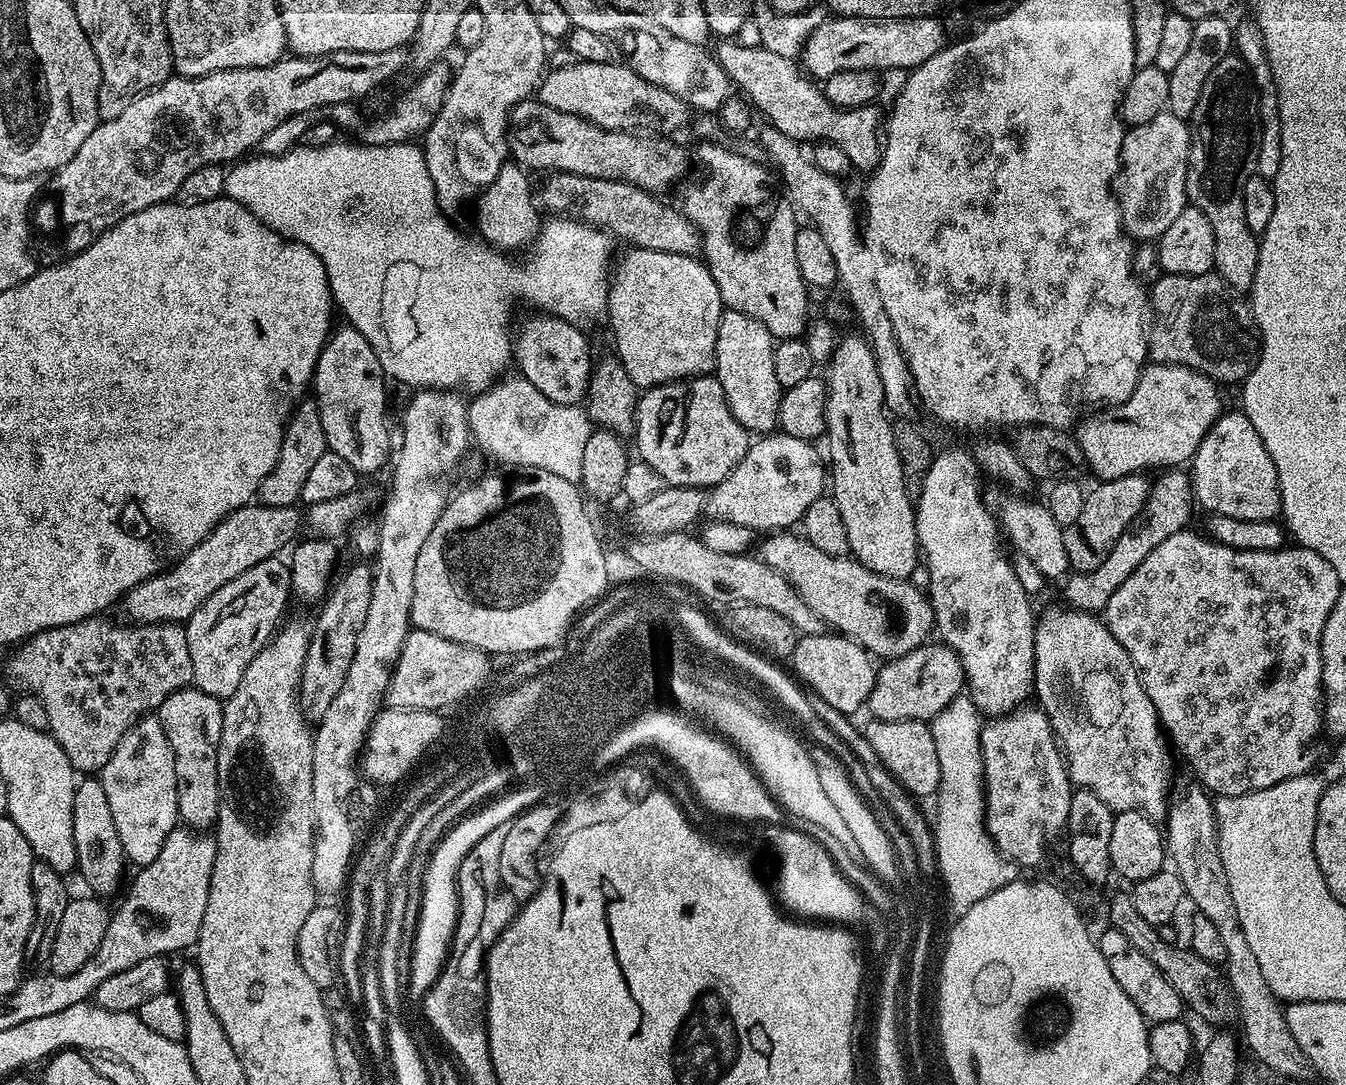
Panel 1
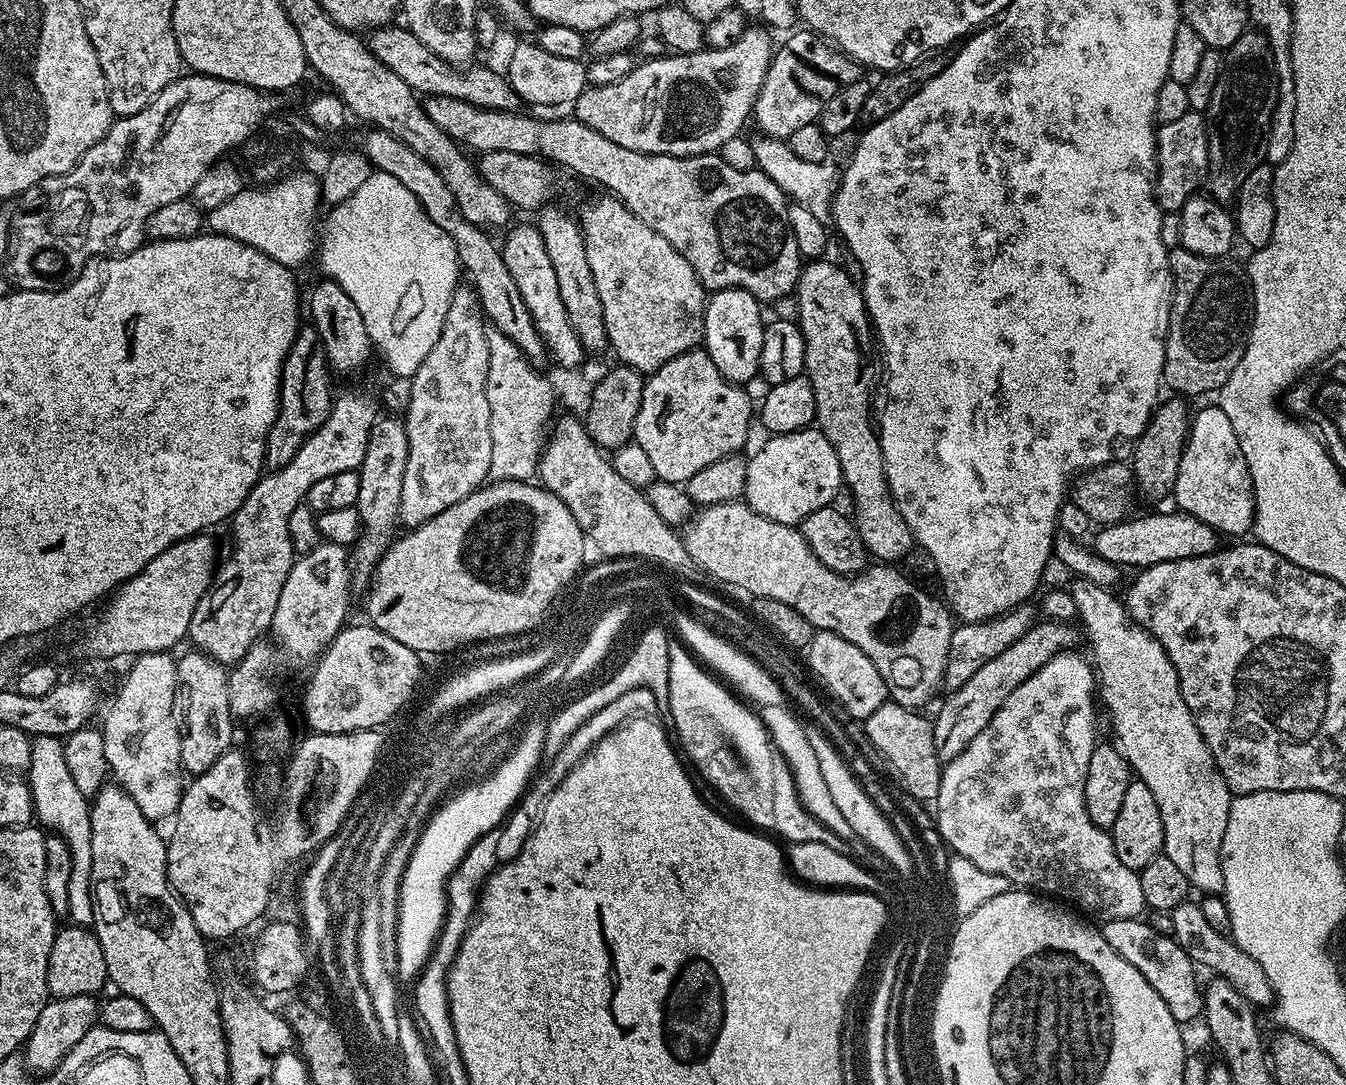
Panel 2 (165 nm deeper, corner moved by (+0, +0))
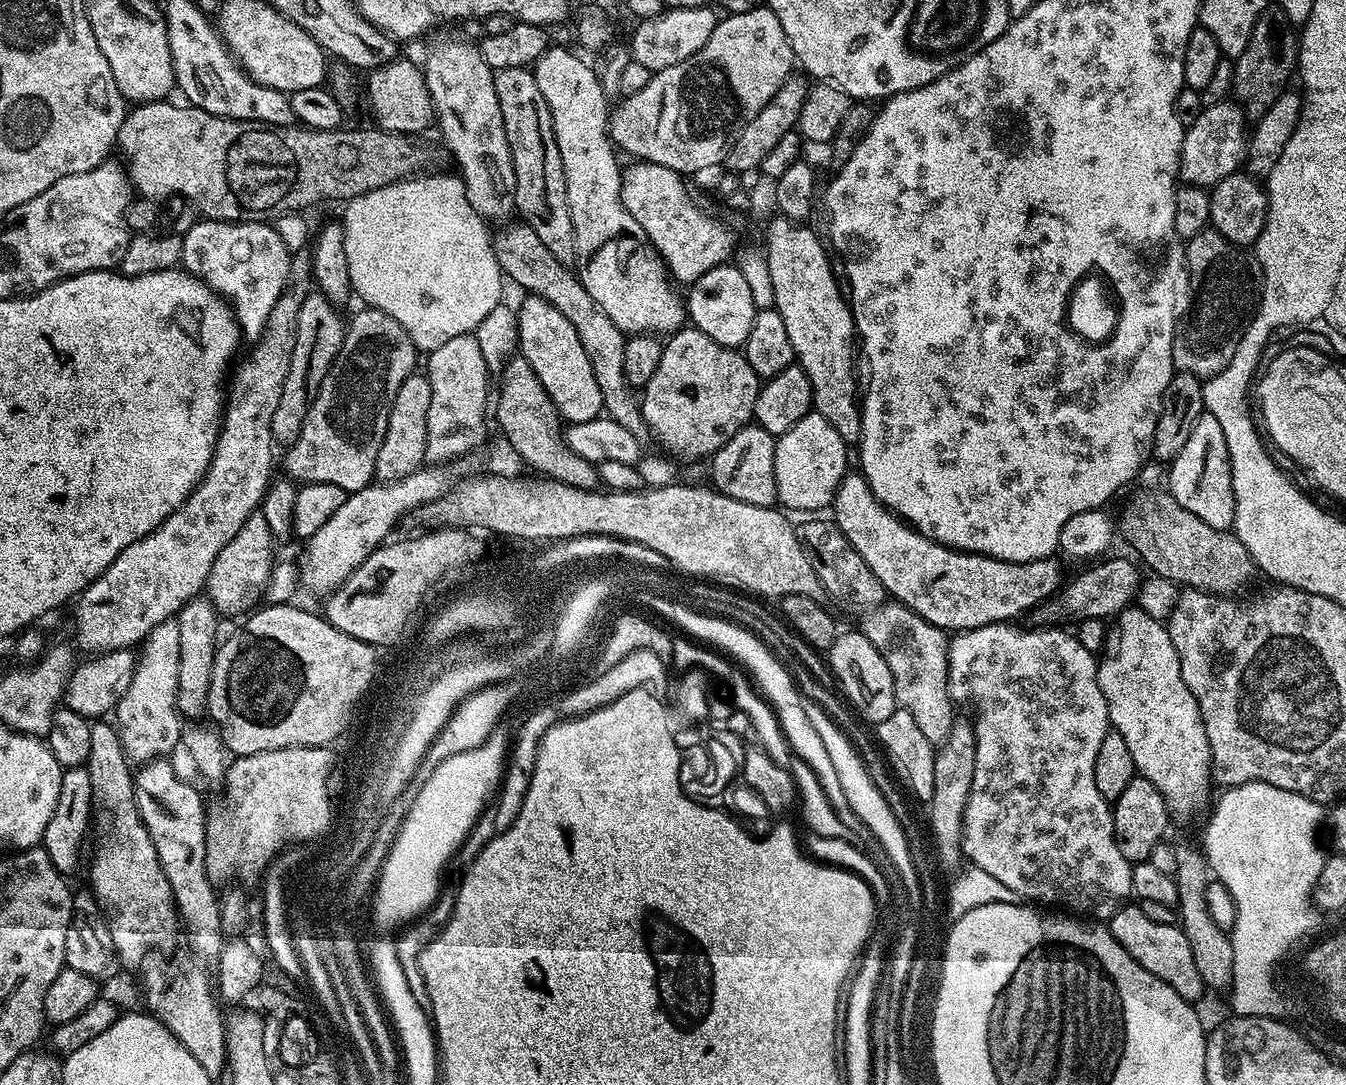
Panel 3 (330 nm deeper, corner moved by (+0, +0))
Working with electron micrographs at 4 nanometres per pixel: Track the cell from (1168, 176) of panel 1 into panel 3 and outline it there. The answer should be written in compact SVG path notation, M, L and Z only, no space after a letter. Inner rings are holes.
M1229 98L1217 104L1204 104L1198 118L1194 118L1194 122L1185 127L1184 141L1180 151L1179 179L1185 184L1196 184L1199 188L1211 189L1212 185L1222 178L1237 172L1245 163L1248 151L1248 136L1246 135L1246 128L1244 132L1244 123L1246 123L1244 109L1235 99Z

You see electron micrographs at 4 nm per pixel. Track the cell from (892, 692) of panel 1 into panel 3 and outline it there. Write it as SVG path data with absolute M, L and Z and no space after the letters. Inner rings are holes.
M1116 556L1113 560L1108 559L1101 559L1085 567L1088 569L1081 576L1076 577L1070 584L1063 585L1059 595L1035 609L1034 617L1036 616L1037 620L1035 623L1040 626L1056 626L1064 622L1060 620L1068 620L1071 616L1102 621L1119 616L1137 599L1137 592L1142 583L1141 569L1135 559L1127 560L1124 556Z

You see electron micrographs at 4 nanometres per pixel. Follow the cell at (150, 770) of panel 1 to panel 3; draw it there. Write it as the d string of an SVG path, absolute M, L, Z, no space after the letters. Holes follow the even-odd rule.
M174 618L158 622L158 626L154 626L142 642L134 678L130 678L130 687L114 709L114 727L120 736L121 746L128 760L137 765L143 766L149 760L167 757L168 751L181 743L182 717L176 709L179 661L178 622Z

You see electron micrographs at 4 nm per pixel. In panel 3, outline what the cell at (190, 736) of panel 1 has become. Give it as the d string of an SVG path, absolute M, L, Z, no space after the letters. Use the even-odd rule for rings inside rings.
M207 595L196 596L174 619L178 622L178 694L176 695L176 709L181 717L204 716L208 706L208 691L212 685L212 671L214 658L218 647L216 635L220 632L221 617L218 615L212 601Z

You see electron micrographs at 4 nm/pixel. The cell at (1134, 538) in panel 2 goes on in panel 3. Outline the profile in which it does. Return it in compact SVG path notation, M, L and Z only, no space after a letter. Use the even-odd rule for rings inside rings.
M849 471L842 478L834 501L834 523L846 534L850 546L862 554L862 562L874 570L874 578L882 582L885 593L895 603L905 604L914 614L926 618L945 633L969 632L991 624L1006 624L1015 621L1023 612L1031 613L1041 604L1053 599L1061 591L1064 572L1056 558L1047 556L1034 562L1006 562L998 558L980 556L977 552L961 552L959 548L947 548L929 536L917 532L911 524L885 508L870 490L868 479L859 471Z

